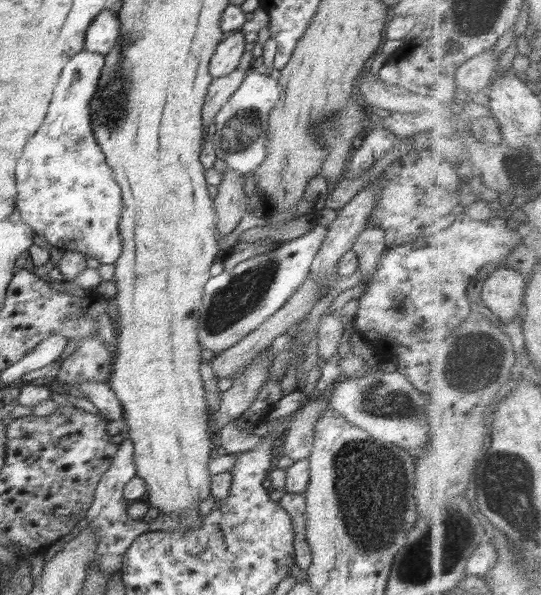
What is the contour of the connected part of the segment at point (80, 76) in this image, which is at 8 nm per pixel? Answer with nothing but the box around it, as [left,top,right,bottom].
[16,51,122,264]

